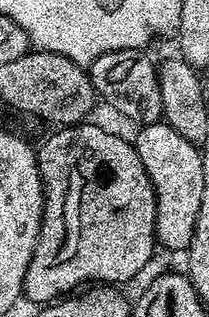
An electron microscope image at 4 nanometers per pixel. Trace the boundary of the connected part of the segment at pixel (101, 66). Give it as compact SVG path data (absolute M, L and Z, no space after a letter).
M114 50L103 53L87 70L96 95L102 101L104 99L117 113L137 122L139 126L158 122L163 115L158 67L151 59L143 56L145 55L137 50Z

